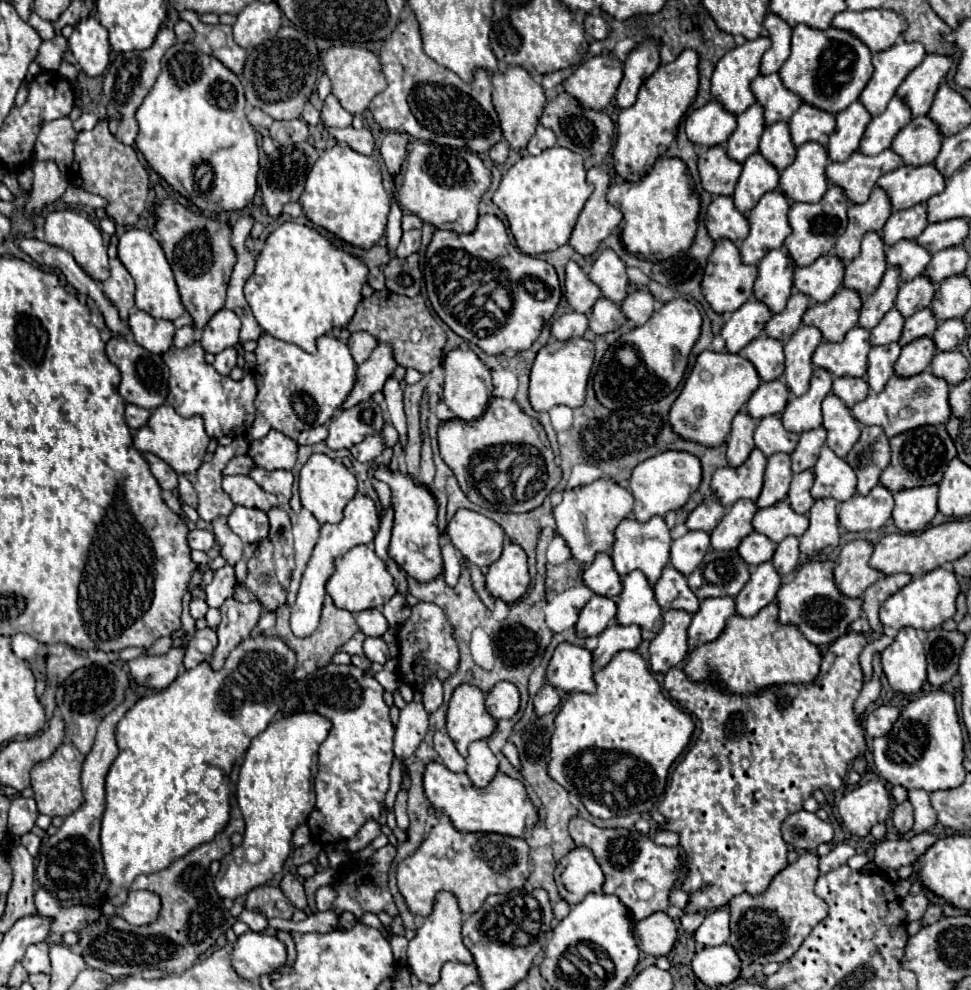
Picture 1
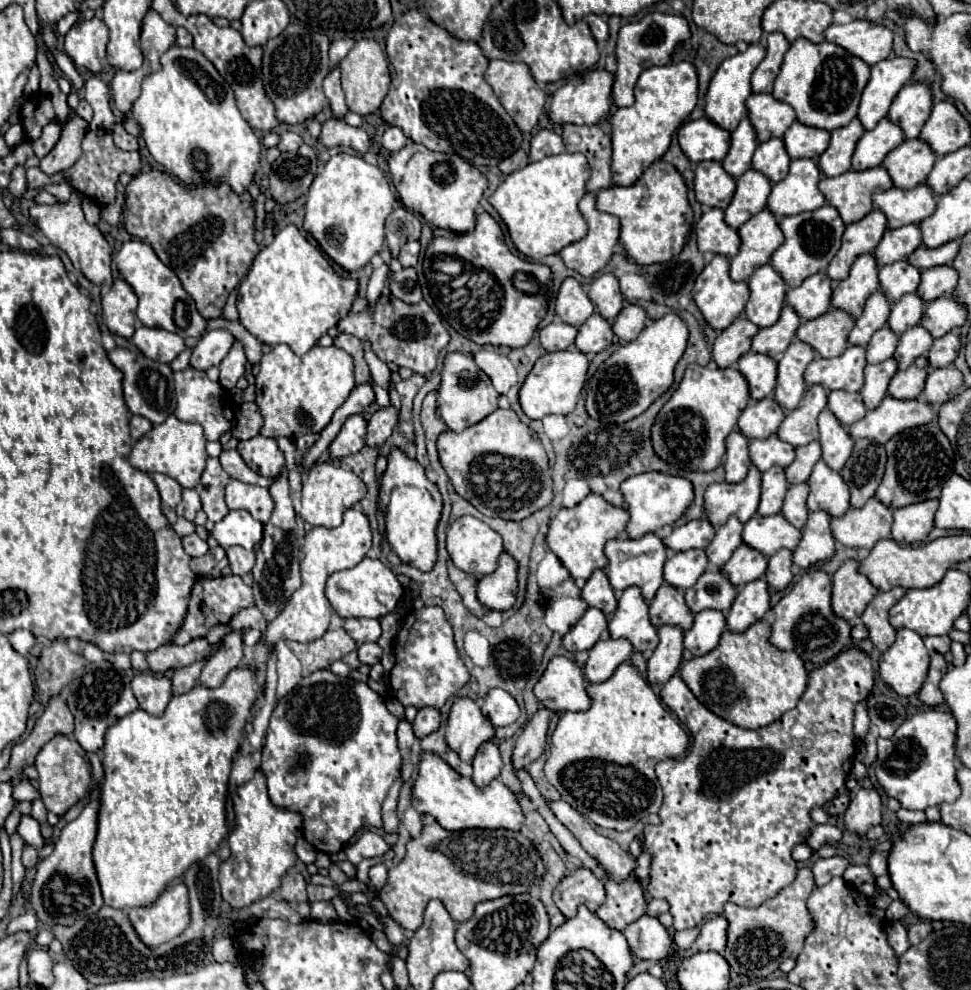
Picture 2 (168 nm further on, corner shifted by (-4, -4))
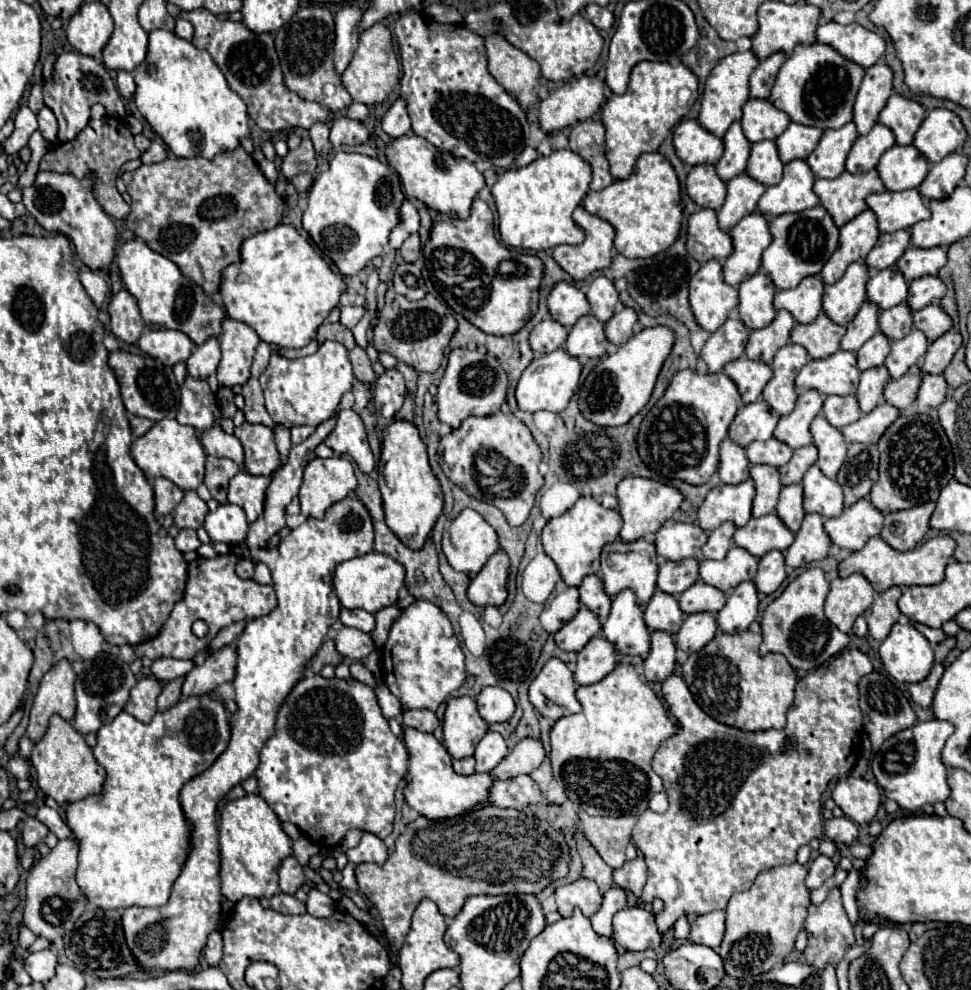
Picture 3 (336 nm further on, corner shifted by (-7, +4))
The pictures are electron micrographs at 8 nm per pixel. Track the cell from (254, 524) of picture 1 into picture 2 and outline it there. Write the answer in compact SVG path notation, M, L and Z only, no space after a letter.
M230 510L220 522L214 524L210 534L224 550L230 546L254 550L254 546L262 540L262 524L244 510Z

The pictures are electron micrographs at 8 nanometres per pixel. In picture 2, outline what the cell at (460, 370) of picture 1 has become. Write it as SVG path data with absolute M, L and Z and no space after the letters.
M462 352L446 354L440 376L442 376L442 382L438 388L438 410L450 430L462 432L464 428L480 422L482 418L486 418L498 408L500 394L494 390L490 378L476 366L470 354L462 354Z

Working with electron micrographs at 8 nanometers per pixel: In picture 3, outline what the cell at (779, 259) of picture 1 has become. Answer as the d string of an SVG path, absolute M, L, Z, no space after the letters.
M763 270L739 284L739 314L749 330L765 328L773 322L777 314L773 306L775 292L773 280Z

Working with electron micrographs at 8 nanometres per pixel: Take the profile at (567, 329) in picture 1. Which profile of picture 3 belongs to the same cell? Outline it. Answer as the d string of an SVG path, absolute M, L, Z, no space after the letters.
M545 318L543 322L539 322L533 328L529 342L531 342L531 348L539 354L553 352L567 342L567 334L569 334L569 330L563 324L559 324L553 318Z

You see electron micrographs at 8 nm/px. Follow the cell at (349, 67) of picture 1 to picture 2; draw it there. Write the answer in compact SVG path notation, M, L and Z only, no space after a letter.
M364 38L364 40L356 42L356 46L340 62L340 72L342 72L342 88L346 94L346 106L360 116L376 112L380 108L384 96L388 94L388 86L392 80L388 60L386 60L386 54L380 48L380 44L372 38Z

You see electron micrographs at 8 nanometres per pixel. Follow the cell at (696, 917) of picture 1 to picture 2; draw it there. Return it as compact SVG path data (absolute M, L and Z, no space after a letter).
M698 928L680 930L680 932L676 932L676 934L674 934L674 944L676 944L680 950L686 950L686 948L690 948L690 946L694 944L694 940L696 940L698 932L700 932Z

